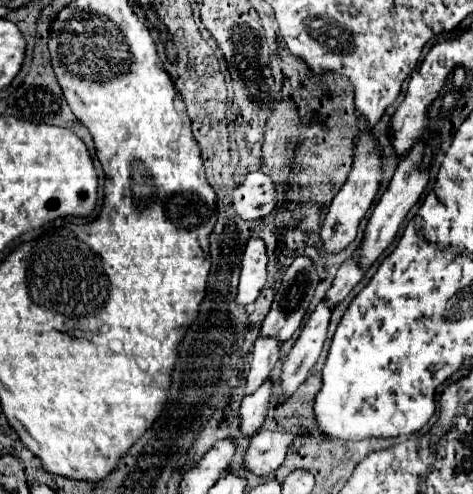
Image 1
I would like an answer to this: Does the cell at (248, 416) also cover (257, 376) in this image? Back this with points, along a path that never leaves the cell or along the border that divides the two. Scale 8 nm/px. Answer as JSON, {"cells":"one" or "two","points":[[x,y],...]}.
{"cells":"two","points":[[244,396],[250,396],[251,394],[254,394],[266,381],[268,381],[268,379],[270,379]]}

